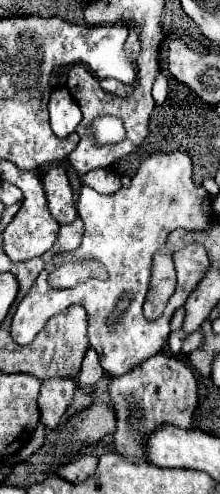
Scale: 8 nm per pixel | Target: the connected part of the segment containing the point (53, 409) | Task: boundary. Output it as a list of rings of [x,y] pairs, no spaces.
[[[60,377],[60,379],[46,379],[42,381],[40,395],[38,395],[38,407],[40,407],[40,423],[46,429],[54,429],[64,415],[66,407],[72,401],[76,383],[72,379]]]

